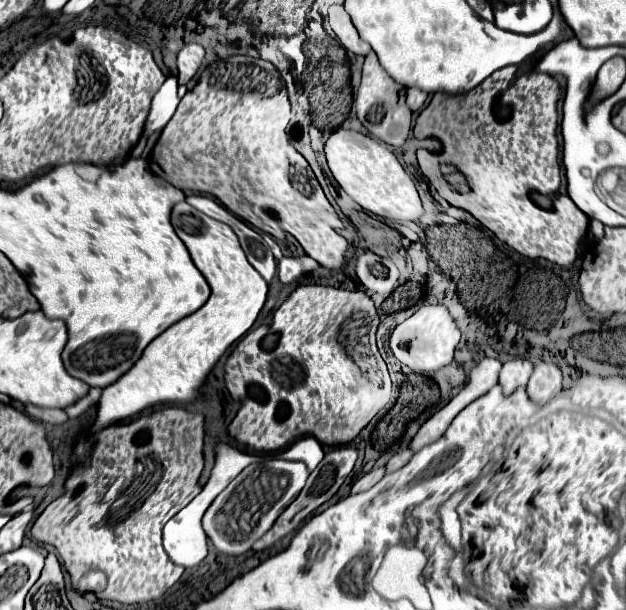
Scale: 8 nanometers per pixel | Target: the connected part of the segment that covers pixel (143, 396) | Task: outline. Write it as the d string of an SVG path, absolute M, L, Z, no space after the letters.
M177 203L173 207L171 225L177 237L189 249L195 267L207 279L211 287L211 297L193 315L183 317L159 337L155 337L145 347L141 359L131 367L131 371L111 383L111 387L103 389L97 405L97 421L91 429L91 435L105 425L109 427L111 423L117 423L121 419L135 417L157 403L195 401L199 395L199 387L203 385L213 365L227 351L227 347L235 343L255 323L259 311L265 305L267 281L251 267L239 245L237 235L231 231L229 225L207 217L189 203Z

